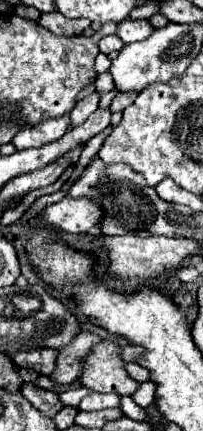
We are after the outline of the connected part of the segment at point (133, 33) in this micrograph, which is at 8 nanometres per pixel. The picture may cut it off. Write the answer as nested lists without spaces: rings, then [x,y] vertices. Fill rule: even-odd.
[[[126,19],[126,21],[118,23],[118,31],[116,31],[116,35],[118,35],[124,43],[142,41],[142,39],[146,39],[150,33],[152,33],[152,25],[150,25],[146,19],[142,19],[142,21],[130,21],[130,19]]]

